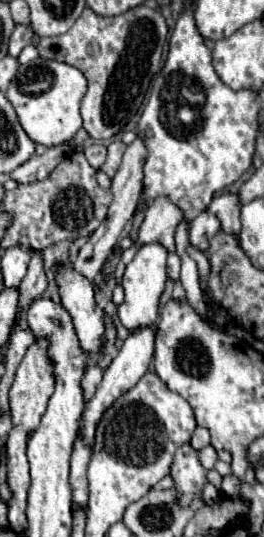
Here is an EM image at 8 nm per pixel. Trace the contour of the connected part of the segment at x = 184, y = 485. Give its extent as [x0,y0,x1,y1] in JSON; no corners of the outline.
[170,443,208,507]

